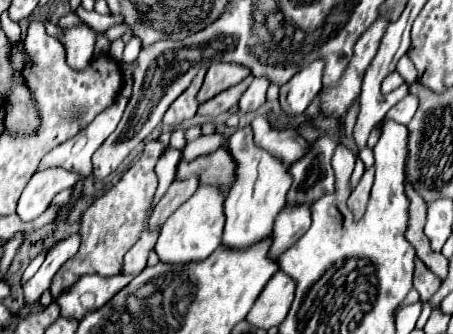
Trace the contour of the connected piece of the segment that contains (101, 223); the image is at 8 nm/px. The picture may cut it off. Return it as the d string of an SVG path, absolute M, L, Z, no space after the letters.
M152 138L144 146L144 152L138 162L118 180L118 184L108 190L102 198L96 198L84 210L80 218L80 250L56 273L50 287L54 299L62 292L70 290L86 274L100 274L104 278L110 278L122 272L124 254L132 248L132 244L138 240L138 234L144 230L146 212L152 204L158 186L154 166L166 148L166 144L160 144L156 138Z

